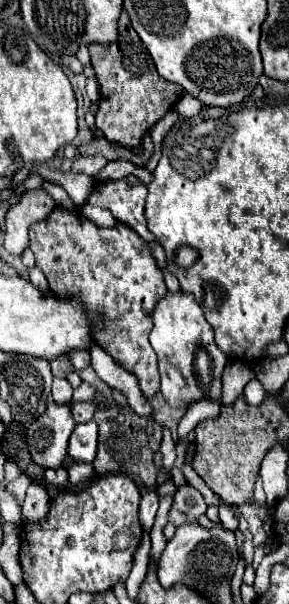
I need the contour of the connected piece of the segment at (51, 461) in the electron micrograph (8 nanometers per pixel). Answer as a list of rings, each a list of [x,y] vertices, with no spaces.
[[[50,405],[48,411],[26,431],[32,461],[44,469],[62,467],[74,427],[76,423],[70,415],[70,405]]]

